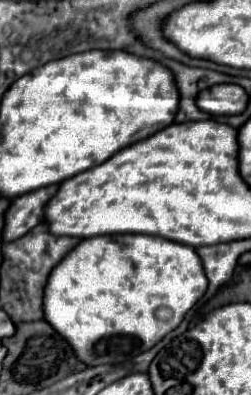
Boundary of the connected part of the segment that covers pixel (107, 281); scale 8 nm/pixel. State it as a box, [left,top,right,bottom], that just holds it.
[44,234,208,366]

